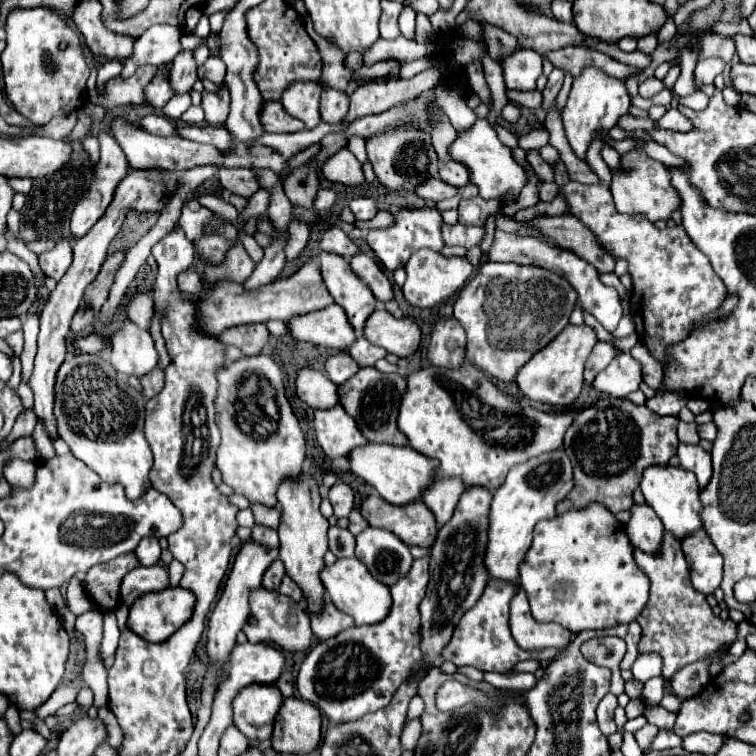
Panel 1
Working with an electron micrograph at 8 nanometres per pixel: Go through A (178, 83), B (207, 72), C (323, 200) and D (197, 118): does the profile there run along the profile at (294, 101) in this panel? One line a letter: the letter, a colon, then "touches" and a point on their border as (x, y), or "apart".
A: apart
B: apart
C: apart
D: apart

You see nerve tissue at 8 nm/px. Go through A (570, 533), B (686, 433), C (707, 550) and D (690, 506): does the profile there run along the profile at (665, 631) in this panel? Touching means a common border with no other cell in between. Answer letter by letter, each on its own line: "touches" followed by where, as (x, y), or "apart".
A: touches (649, 581)
B: apart
C: touches (689, 571)
D: touches (673, 536)

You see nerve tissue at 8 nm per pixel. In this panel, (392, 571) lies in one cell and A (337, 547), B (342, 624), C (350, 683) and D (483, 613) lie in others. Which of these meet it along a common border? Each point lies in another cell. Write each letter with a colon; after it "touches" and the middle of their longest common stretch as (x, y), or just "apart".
A: touches (355, 546)
B: apart
C: touches (405, 574)
D: apart

